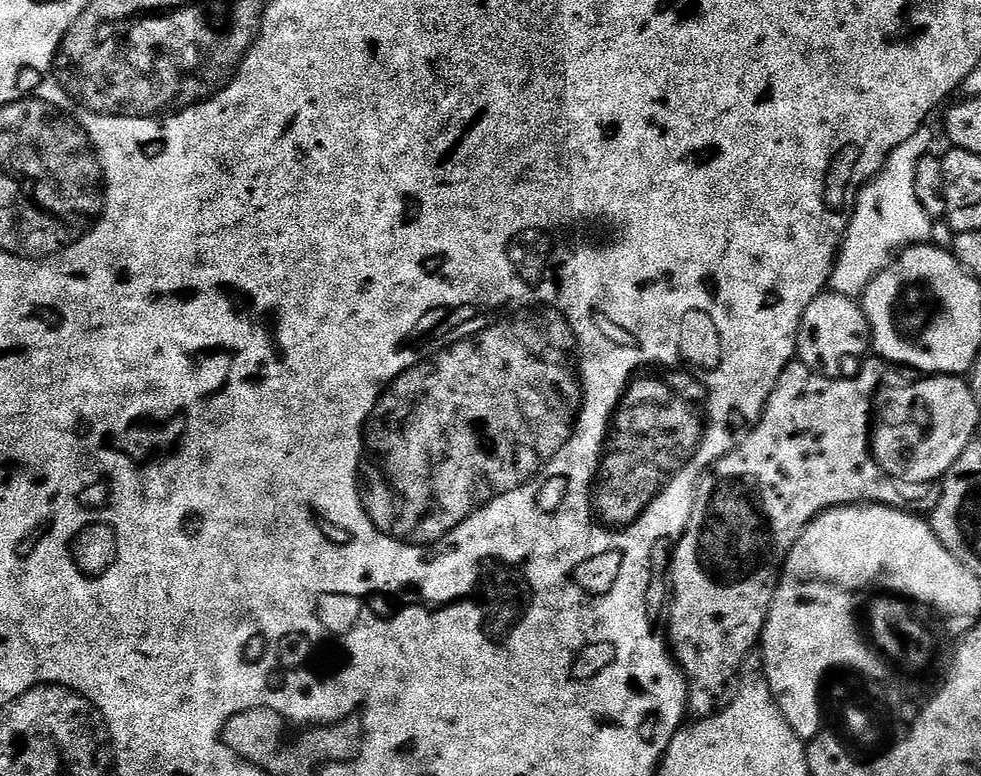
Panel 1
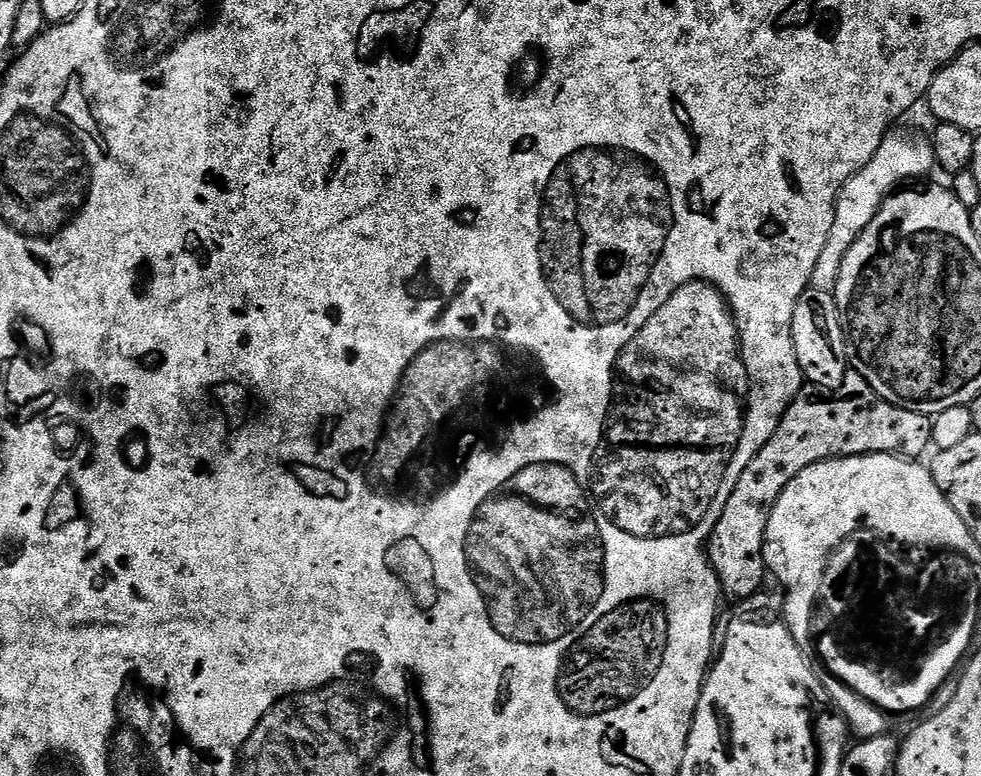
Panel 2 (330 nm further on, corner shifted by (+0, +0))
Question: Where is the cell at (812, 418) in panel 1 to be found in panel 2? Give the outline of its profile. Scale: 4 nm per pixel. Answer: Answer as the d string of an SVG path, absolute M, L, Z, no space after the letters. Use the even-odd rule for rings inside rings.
M845 379L841 388L819 388L817 384L808 384L800 389L800 393L792 400L784 416L780 419L778 430L758 450L758 454L742 470L742 478L738 478L730 488L730 502L726 502L726 510L722 510L722 518L718 518L718 526L714 526L712 539L706 545L712 568L720 579L720 591L732 602L748 600L761 591L760 584L766 577L764 566L764 535L770 514L786 486L806 470L806 466L814 466L823 460L837 460L839 456L873 456L886 454L887 456L902 456L905 458L920 458L932 444L931 415L906 410L902 406L885 404L875 395L871 388L865 386L859 379Z

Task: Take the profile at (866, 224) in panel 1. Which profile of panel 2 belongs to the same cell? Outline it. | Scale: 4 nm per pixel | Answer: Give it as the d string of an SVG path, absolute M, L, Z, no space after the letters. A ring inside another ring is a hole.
M889 131L882 146L878 146L874 158L870 158L870 162L866 162L866 166L862 166L862 170L858 170L858 174L854 174L854 178L850 178L842 186L836 199L834 226L830 226L830 238L814 266L811 287L835 293L838 274L842 270L842 262L850 246L854 246L866 226L874 222L884 201L903 185L900 184L903 180L919 181L916 180L919 176L924 176L931 168L937 167L932 142L927 135L916 136L912 140L910 133L896 131Z

